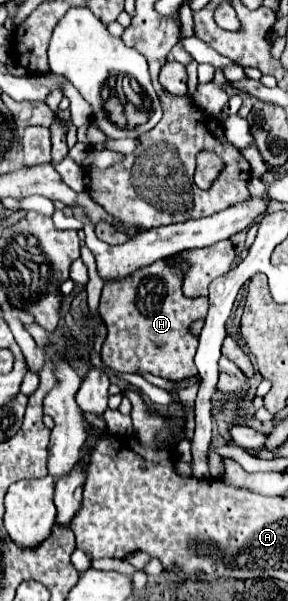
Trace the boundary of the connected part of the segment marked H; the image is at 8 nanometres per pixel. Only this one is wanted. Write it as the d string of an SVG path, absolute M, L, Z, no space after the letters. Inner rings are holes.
M157 260L145 268L135 270L133 274L121 280L109 280L109 284L103 286L101 304L99 304L101 316L107 324L107 338L101 350L103 364L107 364L117 374L147 370L171 382L181 382L181 380L197 376L197 368L193 364L197 338L189 332L189 326L195 320L205 318L209 302L207 298L185 298L181 290L181 282L183 282L183 272L175 260Z

